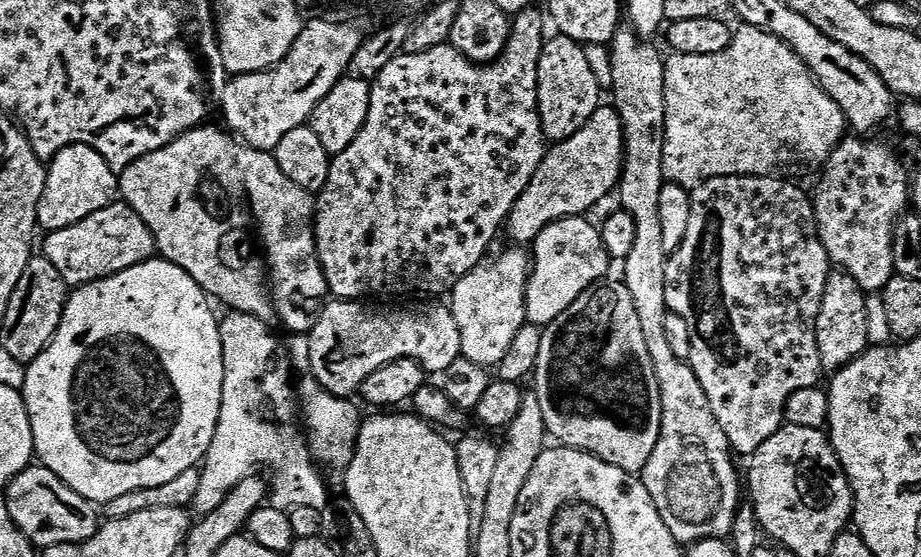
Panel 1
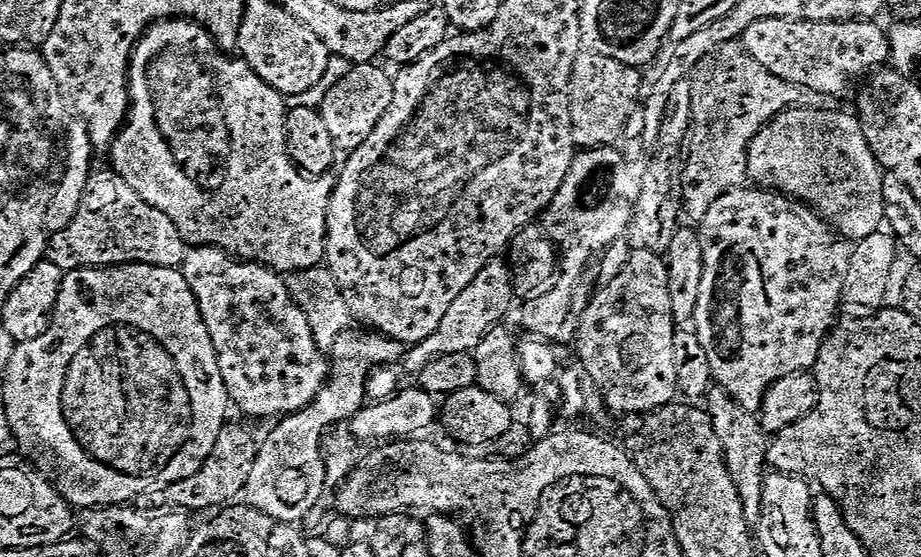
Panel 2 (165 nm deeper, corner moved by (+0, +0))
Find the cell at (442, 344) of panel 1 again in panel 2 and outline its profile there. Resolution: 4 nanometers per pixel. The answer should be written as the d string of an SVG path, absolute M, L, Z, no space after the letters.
M347 330L342 333L332 344L332 358L335 363L330 372L330 380L328 384L315 396L311 397L312 402L307 406L306 411L303 408L297 409L295 412L283 415L280 419L272 418L261 426L256 436L254 434L254 446L256 444L256 452L252 462L249 464L244 478L240 492L237 492L237 499L240 499L246 504L256 510L266 513L268 517L277 523L291 524L300 519L306 512L308 506L307 500L310 500L311 490L314 485L318 485L325 481L326 467L322 455L323 449L319 448L314 438L311 437L311 423L308 418L315 418L320 416L320 412L332 412L332 408L342 408L346 404L354 403L358 395L356 388L353 388L352 368L359 364L368 364L371 366L378 366L378 364L386 364L398 356L397 341L391 337L384 337L382 335L372 335L369 332L361 332L359 330Z

